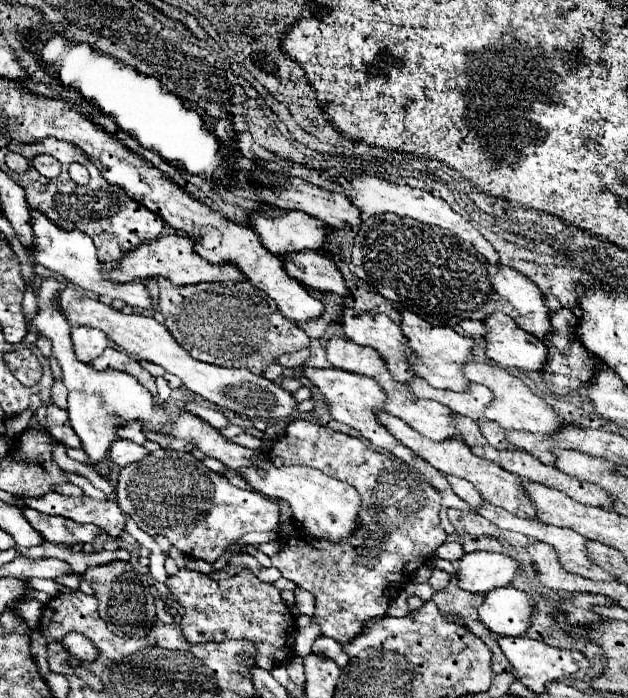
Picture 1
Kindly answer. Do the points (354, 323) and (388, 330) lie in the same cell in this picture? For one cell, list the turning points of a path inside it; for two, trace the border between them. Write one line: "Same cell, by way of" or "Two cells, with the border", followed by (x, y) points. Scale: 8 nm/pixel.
Same cell, by way of (381, 335)

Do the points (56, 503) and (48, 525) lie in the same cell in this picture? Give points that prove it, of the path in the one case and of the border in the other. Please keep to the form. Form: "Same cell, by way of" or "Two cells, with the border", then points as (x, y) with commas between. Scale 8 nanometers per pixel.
Two cells, with the border (26, 507), (34, 508), (43, 514), (70, 518), (78, 523), (95, 524), (95, 526), (102, 530), (103, 536)

